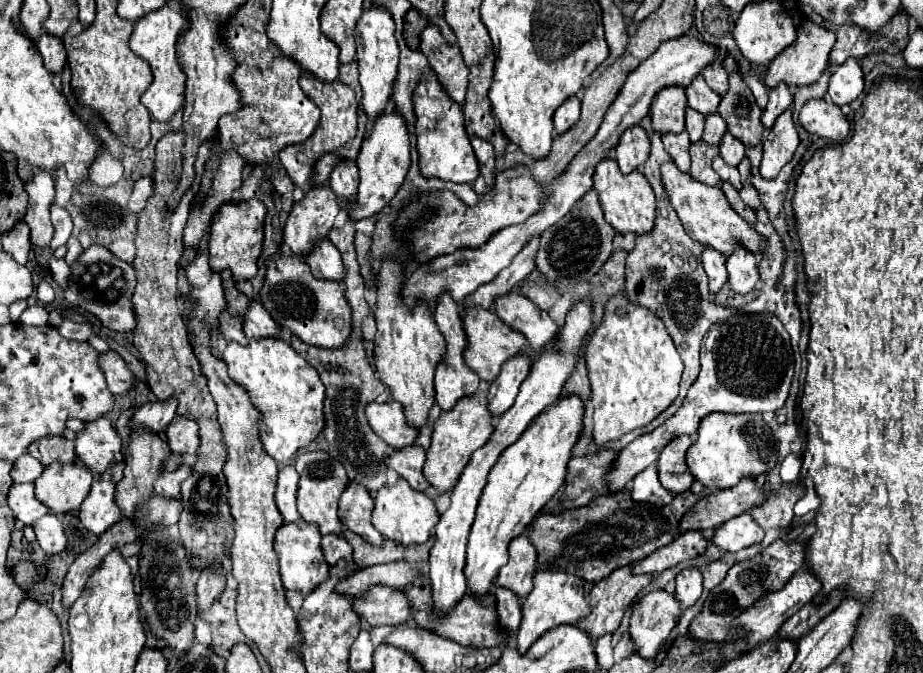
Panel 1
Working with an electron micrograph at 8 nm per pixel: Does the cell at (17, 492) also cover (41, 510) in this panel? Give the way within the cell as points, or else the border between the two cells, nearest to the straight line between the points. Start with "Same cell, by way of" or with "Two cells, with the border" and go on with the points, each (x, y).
Same cell, by way of (26, 508)

